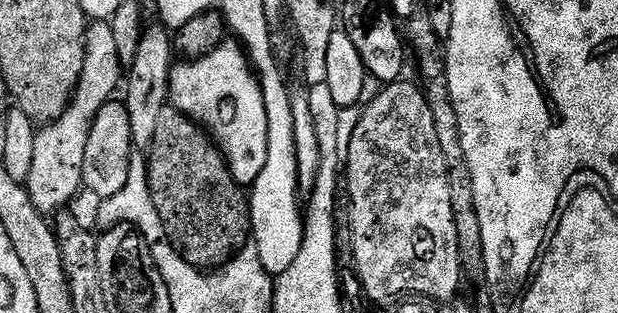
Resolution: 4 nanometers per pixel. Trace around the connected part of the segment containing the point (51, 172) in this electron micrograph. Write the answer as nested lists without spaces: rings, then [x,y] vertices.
[[[109,21],[93,22],[86,30],[86,54],[84,55],[84,71],[80,71],[80,83],[64,110],[53,123],[41,126],[36,132],[36,147],[32,154],[32,166],[28,173],[25,187],[32,203],[43,213],[53,215],[63,208],[65,201],[70,201],[83,188],[82,172],[84,171],[84,151],[88,147],[88,135],[92,131],[92,123],[100,111],[119,92],[120,82],[124,77],[124,66],[120,61],[112,35]]]

